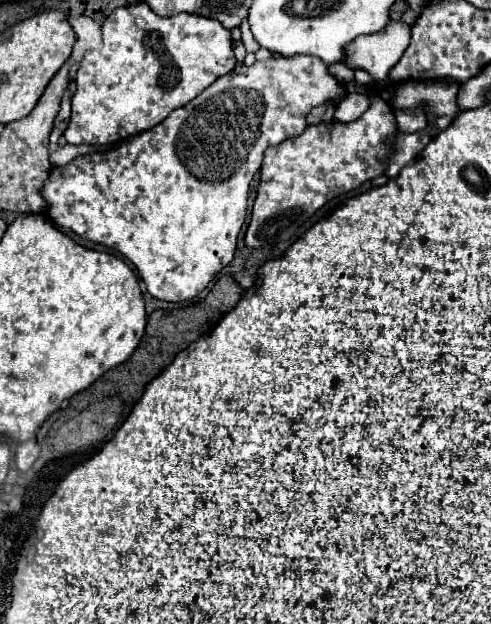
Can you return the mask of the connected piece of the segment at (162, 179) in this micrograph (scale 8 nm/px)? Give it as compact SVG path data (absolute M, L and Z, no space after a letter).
M294 55L294 59L282 59L282 57L270 57L268 61L256 61L252 67L246 65L238 65L232 73L216 79L208 89L204 89L198 99L190 101L188 105L174 109L160 125L152 127L150 131L144 131L140 135L134 135L130 139L126 139L124 143L120 143L116 149L106 151L106 153L90 153L90 155L80 155L76 159L72 159L68 165L64 167L54 167L50 171L48 181L42 187L42 197L48 203L46 215L52 219L54 225L58 227L66 227L70 231L74 231L76 235L105 245L108 248L120 251L126 259L132 261L132 265L136 267L138 275L142 277L142 281L146 283L146 289L152 297L162 299L162 301L184 301L184 299L192 299L196 297L234 257L236 251L236 239L240 233L240 227L244 223L246 217L246 199L248 199L248 189L250 189L250 181L256 175L256 171L262 165L262 155L266 151L266 147L270 145L278 145L284 139L292 139L298 137L304 127L306 127L306 115L322 105L326 99L336 97L336 99L344 99L346 91L340 85L340 79L336 75L330 73L330 69L326 67L326 63L318 63L318 59L314 59L312 55Z

